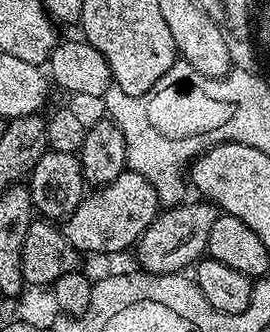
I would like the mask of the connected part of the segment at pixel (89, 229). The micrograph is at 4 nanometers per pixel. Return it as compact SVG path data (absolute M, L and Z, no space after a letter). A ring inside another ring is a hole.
M124 170L109 187L104 187L87 194L76 205L76 209L61 224L61 231L72 241L80 253L90 255L114 255L117 251L126 251L137 244L138 239L152 225L158 216L160 204L156 189L140 173Z

